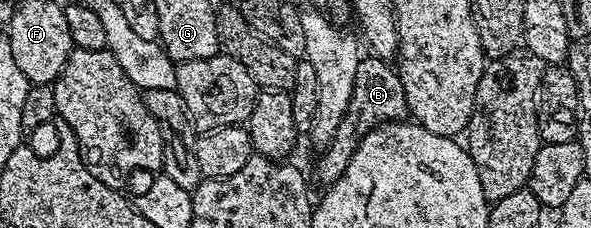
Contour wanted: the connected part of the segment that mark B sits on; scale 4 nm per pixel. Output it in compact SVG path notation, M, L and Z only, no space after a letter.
M373 54L363 55L359 65L356 66L355 86L347 112L340 122L335 137L320 152L322 157L318 160L318 180L322 186L335 184L340 174L344 174L356 146L365 136L376 128L405 121L409 110L408 98L404 94L404 82L395 65Z

